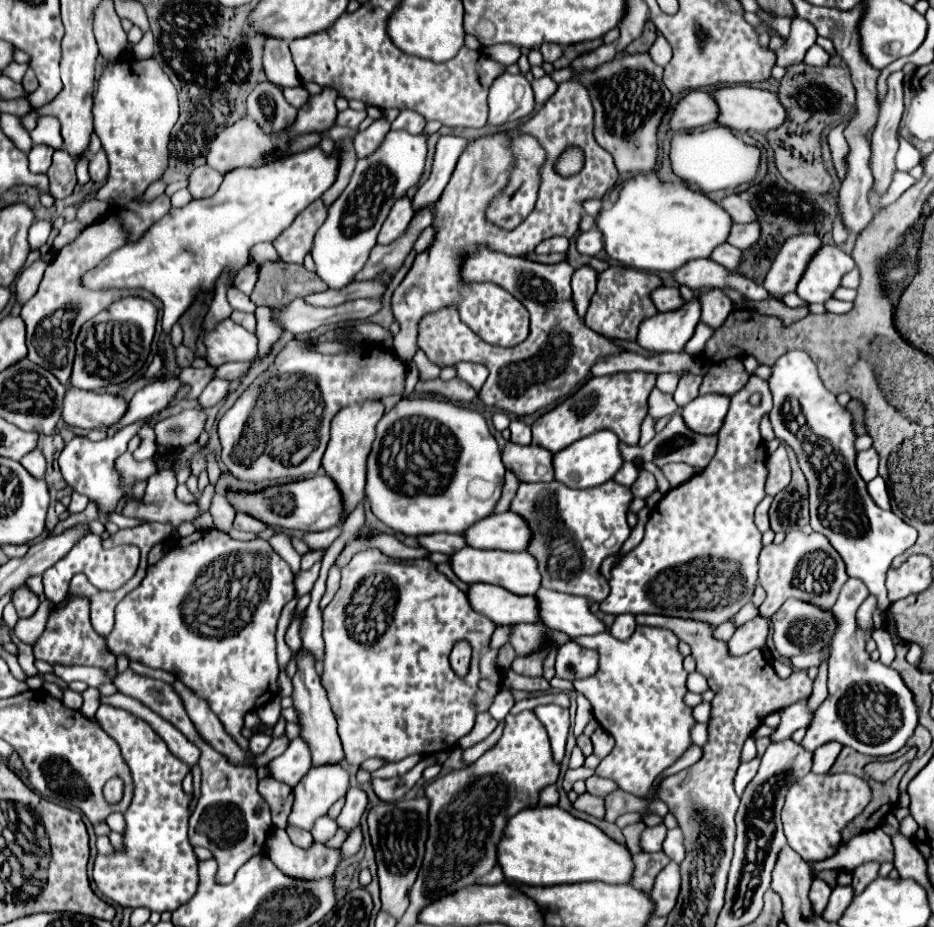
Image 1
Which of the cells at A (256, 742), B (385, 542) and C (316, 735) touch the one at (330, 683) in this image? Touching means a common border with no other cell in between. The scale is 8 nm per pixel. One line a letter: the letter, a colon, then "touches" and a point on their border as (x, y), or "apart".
A: apart
B: touches (384, 554)
C: touches (334, 716)

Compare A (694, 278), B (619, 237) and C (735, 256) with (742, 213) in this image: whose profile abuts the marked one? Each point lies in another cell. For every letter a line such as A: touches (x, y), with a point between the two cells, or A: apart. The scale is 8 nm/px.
A: apart
B: touches (728, 214)
C: apart

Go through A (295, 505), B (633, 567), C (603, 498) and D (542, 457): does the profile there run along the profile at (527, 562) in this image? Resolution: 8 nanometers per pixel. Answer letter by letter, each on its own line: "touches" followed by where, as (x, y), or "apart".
A: apart
B: apart
C: touches (537, 565)
D: apart

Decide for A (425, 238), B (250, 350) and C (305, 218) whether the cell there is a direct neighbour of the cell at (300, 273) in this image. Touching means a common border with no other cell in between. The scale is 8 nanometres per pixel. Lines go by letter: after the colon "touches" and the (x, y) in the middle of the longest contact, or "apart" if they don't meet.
A: apart
B: apart
C: touches (291, 262)

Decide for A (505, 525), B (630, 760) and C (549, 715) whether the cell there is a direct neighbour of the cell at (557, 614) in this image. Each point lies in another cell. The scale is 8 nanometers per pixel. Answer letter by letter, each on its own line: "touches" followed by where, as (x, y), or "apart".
A: apart
B: touches (592, 635)
C: apart

